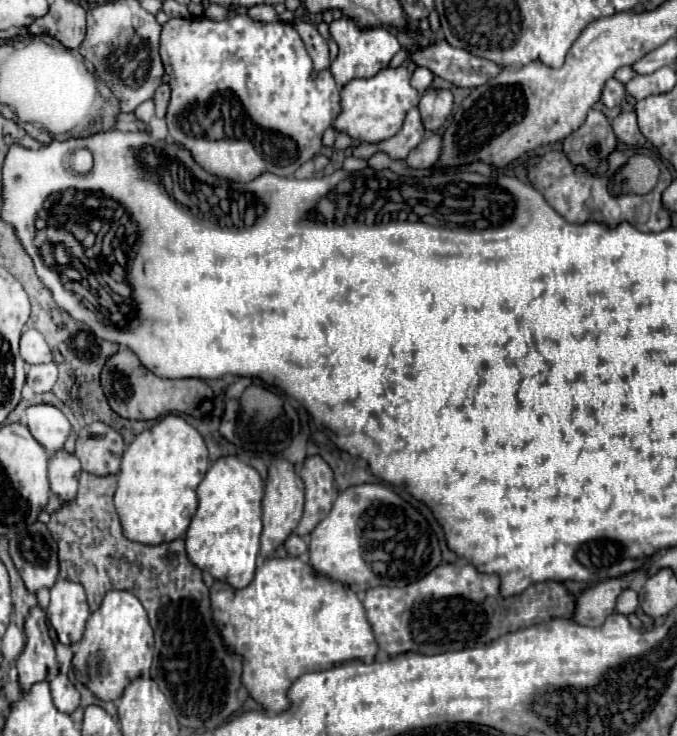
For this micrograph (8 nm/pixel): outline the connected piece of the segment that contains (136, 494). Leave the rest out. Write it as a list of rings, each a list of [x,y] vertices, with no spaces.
[[[177,414],[165,416],[153,428],[135,436],[123,454],[115,490],[123,534],[139,544],[163,544],[181,538],[197,510],[195,490],[207,468],[208,450],[201,434]]]

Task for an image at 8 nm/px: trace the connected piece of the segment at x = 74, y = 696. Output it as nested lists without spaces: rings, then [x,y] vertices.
[[[59,674],[49,684],[51,684],[51,694],[53,694],[53,702],[57,710],[71,714],[79,706],[79,692],[75,690],[73,682],[65,674]]]

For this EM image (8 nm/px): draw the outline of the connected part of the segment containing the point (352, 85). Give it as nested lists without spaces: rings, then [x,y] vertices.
[[[405,66],[385,68],[371,78],[351,80],[341,90],[341,114],[335,118],[333,128],[347,132],[353,140],[365,144],[377,144],[399,132],[405,114],[419,102],[421,94],[409,84],[409,72]]]

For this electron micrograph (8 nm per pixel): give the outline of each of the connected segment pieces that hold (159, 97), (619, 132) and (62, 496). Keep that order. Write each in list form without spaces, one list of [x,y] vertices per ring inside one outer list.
[[[161,84],[155,92],[155,106],[157,106],[157,116],[159,118],[165,118],[165,112],[167,112],[167,106],[169,106],[169,94],[171,94],[171,88],[169,84]]]
[[[621,112],[621,116],[617,116],[613,120],[613,130],[615,130],[615,136],[625,142],[627,146],[643,146],[645,144],[645,136],[639,132],[639,126],[637,126],[637,118],[635,118],[635,112]]]
[[[65,450],[57,452],[49,460],[49,486],[51,492],[61,500],[73,500],[77,492],[77,480],[81,474],[81,464],[75,454],[67,454]]]

